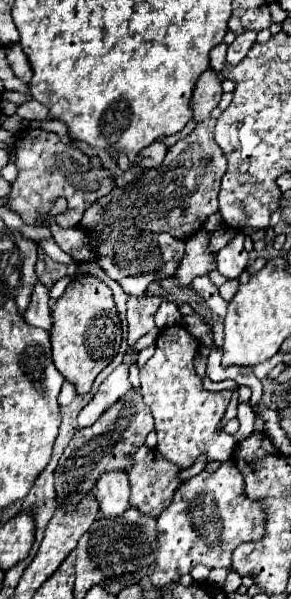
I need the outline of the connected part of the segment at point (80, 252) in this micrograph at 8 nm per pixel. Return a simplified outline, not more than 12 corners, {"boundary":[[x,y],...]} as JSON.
{"boundary":[[49,223],[53,241],[75,261],[93,259],[79,227]]}

